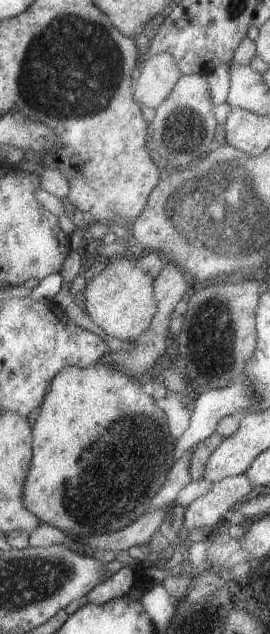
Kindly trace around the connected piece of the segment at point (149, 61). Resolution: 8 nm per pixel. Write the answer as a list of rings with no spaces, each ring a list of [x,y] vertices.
[[[168,53],[142,57],[139,73],[132,85],[132,98],[138,105],[155,109],[164,98],[168,98],[172,86],[182,76],[174,58]]]

